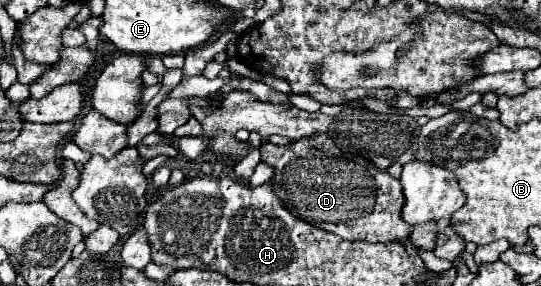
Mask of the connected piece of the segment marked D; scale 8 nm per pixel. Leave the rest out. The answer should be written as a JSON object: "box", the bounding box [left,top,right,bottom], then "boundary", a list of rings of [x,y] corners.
{"box":[259,137,413,241],"boundary":[[[307,137],[307,141],[295,141],[285,147],[263,143],[259,149],[261,161],[269,163],[275,169],[275,175],[271,179],[275,195],[287,205],[287,209],[291,209],[291,213],[297,213],[297,217],[301,217],[303,221],[349,241],[401,241],[411,235],[413,225],[401,219],[401,209],[405,201],[401,183],[393,179],[387,171],[375,171],[375,167],[363,161],[363,157],[343,157],[343,153],[339,153],[329,137]]]}

